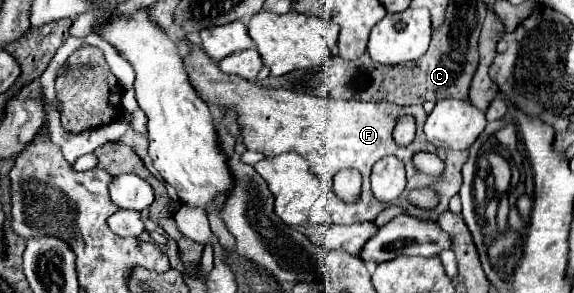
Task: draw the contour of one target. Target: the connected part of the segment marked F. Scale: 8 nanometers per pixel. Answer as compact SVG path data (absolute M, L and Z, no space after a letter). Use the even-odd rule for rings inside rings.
M192 47L190 53L184 57L184 61L186 61L186 69L188 69L192 85L196 87L196 91L200 93L200 97L206 103L216 105L222 111L234 109L238 113L244 145L250 151L260 151L266 157L276 157L280 153L294 151L309 160L312 173L320 181L320 198L312 205L312 209L308 213L308 221L301 225L301 228L305 228L305 234L308 237L308 230L310 231L312 225L334 227L334 243L330 243L328 247L318 245L326 251L335 250L335 226L350 226L355 223L372 221L384 207L388 207L388 203L380 203L370 191L370 169L378 159L382 159L386 155L396 155L406 167L406 189L390 205L402 207L404 213L410 217L418 217L422 221L438 221L438 215L448 211L450 197L454 197L462 185L460 169L462 169L464 161L468 159L468 151L444 151L444 149L438 149L432 143L428 143L422 133L422 125L426 119L426 111L422 109L422 105L400 107L400 105L394 105L388 101L378 101L378 103L332 101L330 97L324 99L324 97L294 93L294 91L286 91L286 89L262 89L262 87L254 85L252 81L246 81L238 75L222 73L218 69L218 65L200 47ZM400 115L412 115L416 119L416 137L406 147L398 147L392 137L392 131L396 127L396 117L400 117ZM420 151L436 153L444 161L446 167L444 167L444 175L440 179L426 175L414 167L412 157ZM344 167L357 169L362 175L362 193L352 205L338 199L333 192L333 177L338 170L344 169ZM426 183L430 183L434 189L440 189L440 205L432 211L420 211L408 203L408 193L412 189L418 189L420 185L424 187Z

